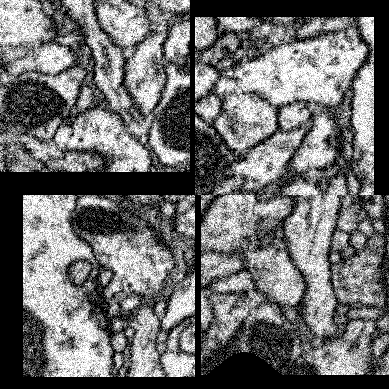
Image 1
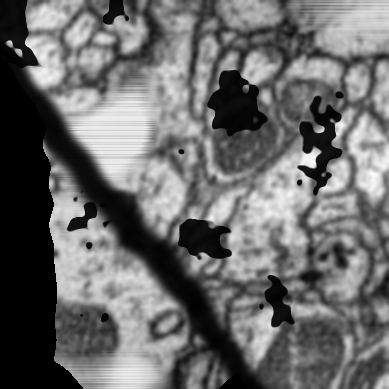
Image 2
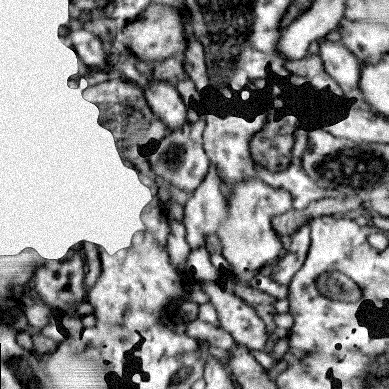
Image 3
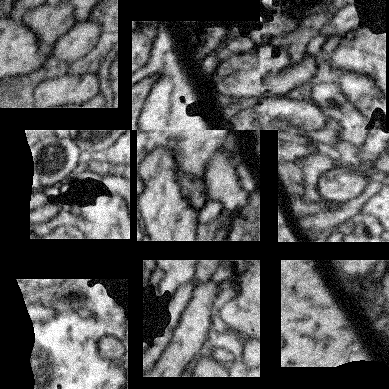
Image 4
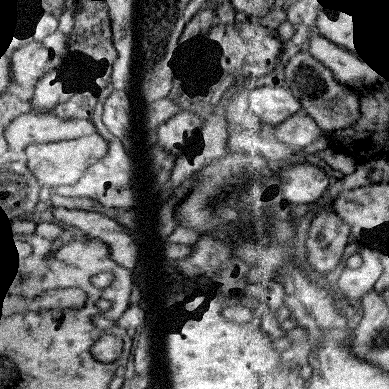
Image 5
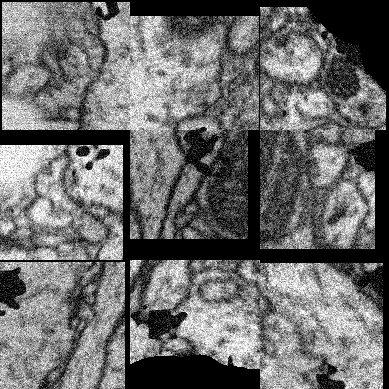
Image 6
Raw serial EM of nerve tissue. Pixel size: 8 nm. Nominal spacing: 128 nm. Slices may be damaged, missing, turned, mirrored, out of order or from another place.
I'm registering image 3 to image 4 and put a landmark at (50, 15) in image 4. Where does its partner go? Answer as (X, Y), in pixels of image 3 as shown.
(374, 44)

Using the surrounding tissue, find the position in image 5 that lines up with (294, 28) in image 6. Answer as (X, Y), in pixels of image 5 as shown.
(254, 26)

